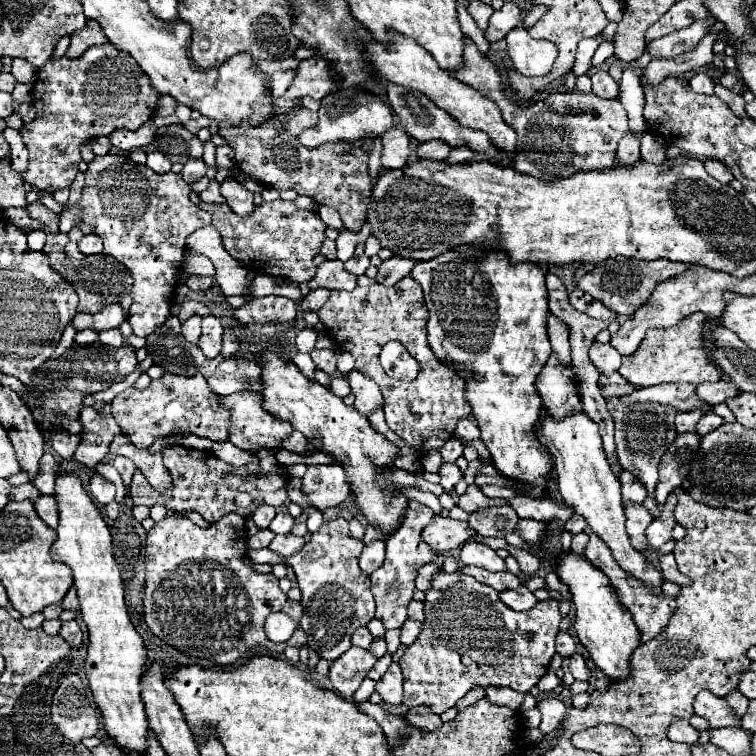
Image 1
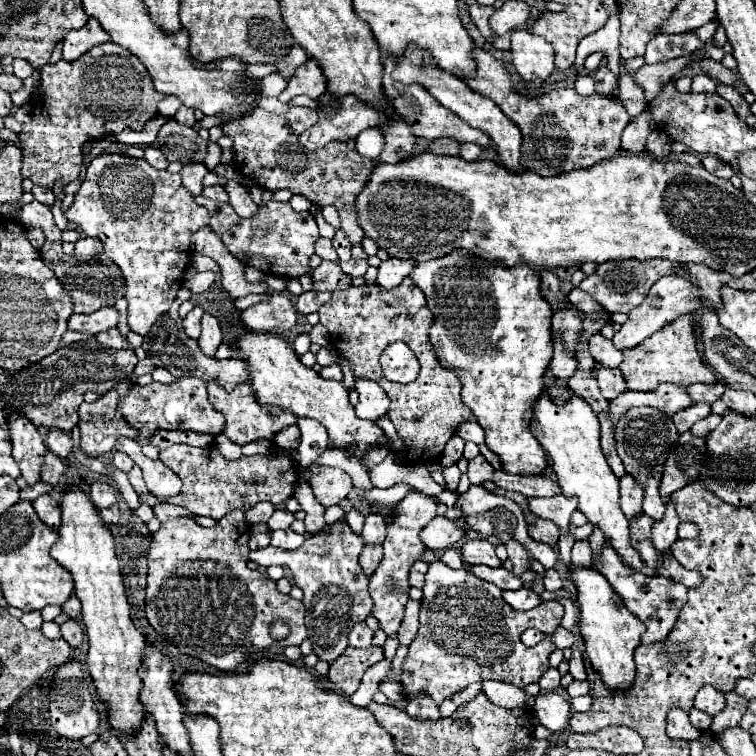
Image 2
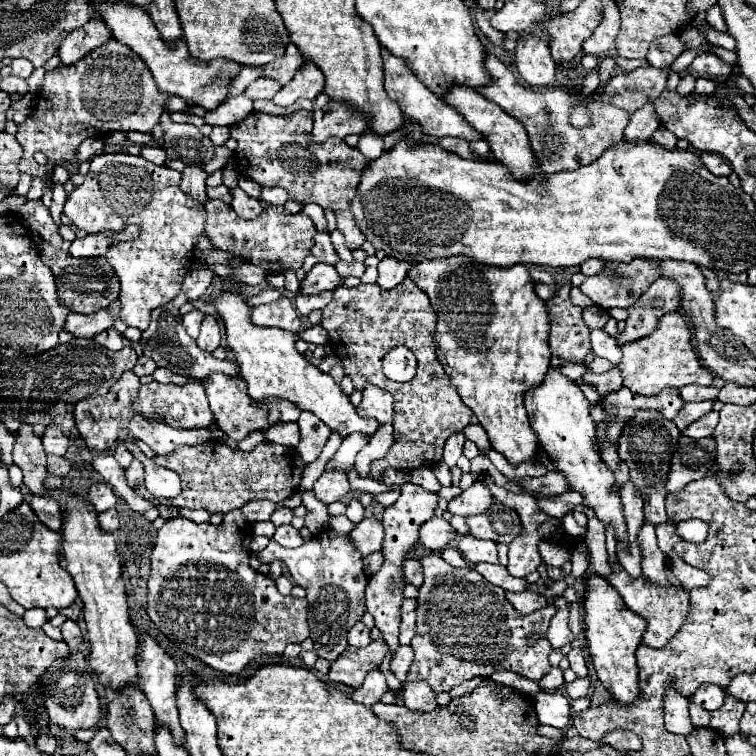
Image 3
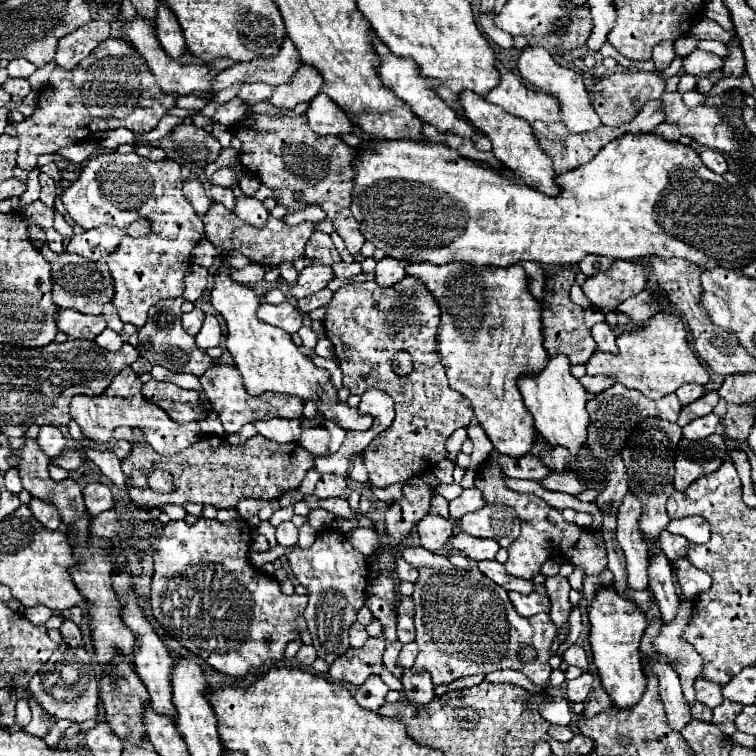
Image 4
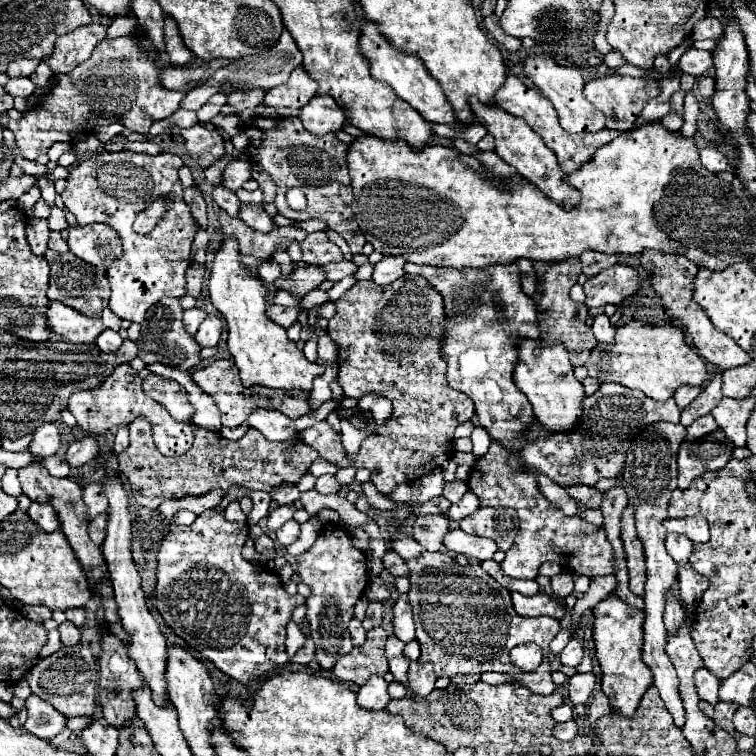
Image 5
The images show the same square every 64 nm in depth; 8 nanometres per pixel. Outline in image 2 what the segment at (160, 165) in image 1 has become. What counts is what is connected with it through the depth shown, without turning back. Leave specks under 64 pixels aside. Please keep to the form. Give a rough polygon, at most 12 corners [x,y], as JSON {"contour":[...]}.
{"contour":[[146,148],[146,162],[166,170],[168,160],[158,148]]}

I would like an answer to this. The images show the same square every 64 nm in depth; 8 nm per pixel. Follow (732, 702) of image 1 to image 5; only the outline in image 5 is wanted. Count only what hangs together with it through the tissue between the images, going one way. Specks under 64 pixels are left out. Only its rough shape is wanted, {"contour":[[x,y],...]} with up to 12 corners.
{"contour":[[728,702],[714,706],[714,720],[722,730],[736,732],[732,724],[738,706]]}

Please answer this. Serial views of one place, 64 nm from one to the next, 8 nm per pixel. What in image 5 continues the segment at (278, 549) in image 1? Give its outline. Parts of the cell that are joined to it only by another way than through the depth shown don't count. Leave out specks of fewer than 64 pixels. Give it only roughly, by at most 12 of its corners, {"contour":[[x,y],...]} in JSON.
{"contour":[[290,520],[276,530],[278,544],[298,540],[300,524]]}

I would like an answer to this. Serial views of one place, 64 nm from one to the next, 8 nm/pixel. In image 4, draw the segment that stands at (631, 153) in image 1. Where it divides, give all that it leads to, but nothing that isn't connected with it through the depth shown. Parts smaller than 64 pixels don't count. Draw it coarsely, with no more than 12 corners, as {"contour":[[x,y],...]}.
{"contour":[[660,100],[646,102],[628,134],[650,134],[664,122]]}

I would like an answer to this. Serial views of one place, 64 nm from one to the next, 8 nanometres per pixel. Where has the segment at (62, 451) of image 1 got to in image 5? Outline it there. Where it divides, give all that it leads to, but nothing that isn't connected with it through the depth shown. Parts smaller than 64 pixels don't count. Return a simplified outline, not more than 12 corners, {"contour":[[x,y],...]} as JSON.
{"contour":[[40,424],[30,452],[40,458],[60,450],[56,424]]}

